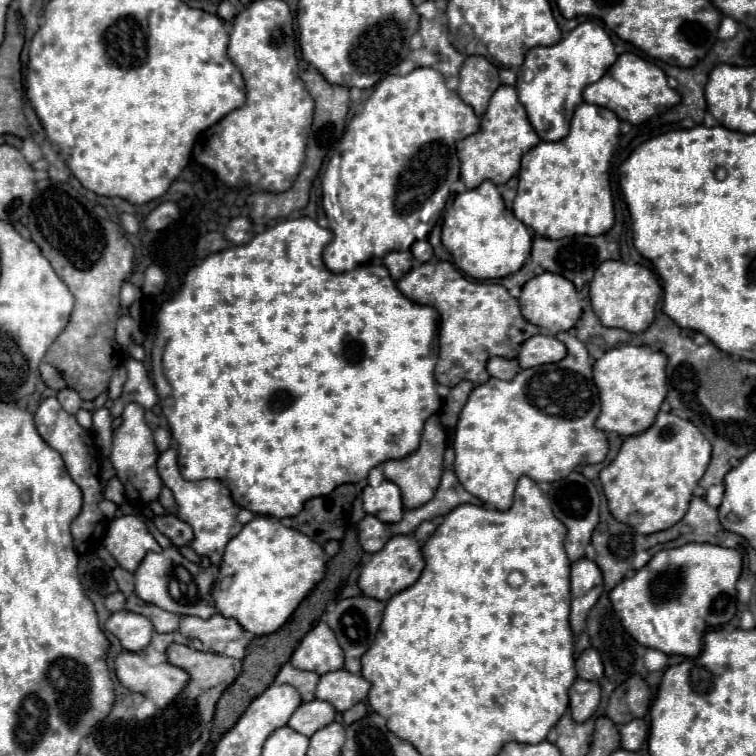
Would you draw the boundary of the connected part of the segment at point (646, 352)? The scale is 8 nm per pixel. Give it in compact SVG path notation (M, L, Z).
M623 345L605 351L605 355L593 365L593 381L599 389L601 399L601 415L595 421L597 429L607 433L613 431L623 437L647 431L653 425L667 395L666 365L665 353L651 351L649 347Z

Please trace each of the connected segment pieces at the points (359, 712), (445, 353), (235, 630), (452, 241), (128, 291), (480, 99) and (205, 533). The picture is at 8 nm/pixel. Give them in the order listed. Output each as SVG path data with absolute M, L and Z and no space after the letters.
M357 703L357 705L353 705L351 709L347 709L345 713L343 713L343 723L345 725L351 725L353 721L359 721L361 717L365 717L367 715L367 707L363 705L363 703Z
M439 261L437 265L415 265L397 281L397 287L411 301L419 305L431 305L439 311L439 358L435 379L447 387L455 387L461 381L471 381L475 385L485 383L489 379L489 359L515 359L521 343L541 333L537 325L531 325L521 317L517 299L511 297L503 285L469 281L449 261Z
M215 613L209 619L181 617L179 633L203 641L207 647L215 649L217 653L221 653L225 649L227 641L233 641L233 639L239 639L245 635L243 627L235 619L227 619L219 613Z
M491 181L454 196L451 209L444 214L441 243L465 275L481 281L517 273L531 253L531 235L527 227L505 209L505 203Z
M125 281L125 285L121 287L121 305L131 305L133 301L141 299L141 295L143 295L143 291L137 285Z
M467 57L461 69L459 97L473 107L477 117L481 117L489 105L491 95L497 91L499 75L497 69L485 57Z
M173 447L159 455L157 471L159 471L159 477L163 479L165 487L169 487L173 491L173 495L175 495L175 501L179 505L177 517L193 527L195 539L191 543L191 549L195 553L199 553L199 555L207 555L213 565L219 565L221 557L223 557L223 551L225 551L225 545L241 531L241 523L235 517L237 507L235 507L235 503L231 499L229 489L217 479L203 479L203 481L195 481L195 483L185 481L181 477L181 473L179 473L177 451Z

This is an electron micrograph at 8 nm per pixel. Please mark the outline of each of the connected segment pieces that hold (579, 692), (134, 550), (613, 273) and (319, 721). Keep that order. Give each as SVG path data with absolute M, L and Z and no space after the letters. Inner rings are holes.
M577 679L569 689L569 709L571 709L573 719L577 723L587 721L599 705L599 697L601 695L599 695L599 685L597 683Z
M123 515L109 521L105 547L115 561L131 573L149 551L161 551L159 543L147 529L147 519L143 515Z
M605 261L595 271L589 297L591 297L595 315L605 327L617 327L629 333L643 333L655 317L655 305L661 297L661 285L653 275L653 271L643 265L625 265L621 261Z
M313 699L309 703L301 703L301 707L291 715L287 725L305 737L311 737L315 731L333 723L333 719L335 719L333 707L327 701Z

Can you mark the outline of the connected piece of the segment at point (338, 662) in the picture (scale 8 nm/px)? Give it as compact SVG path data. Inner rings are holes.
M319 621L299 643L289 661L295 669L313 671L317 675L343 667L343 651L327 623Z

